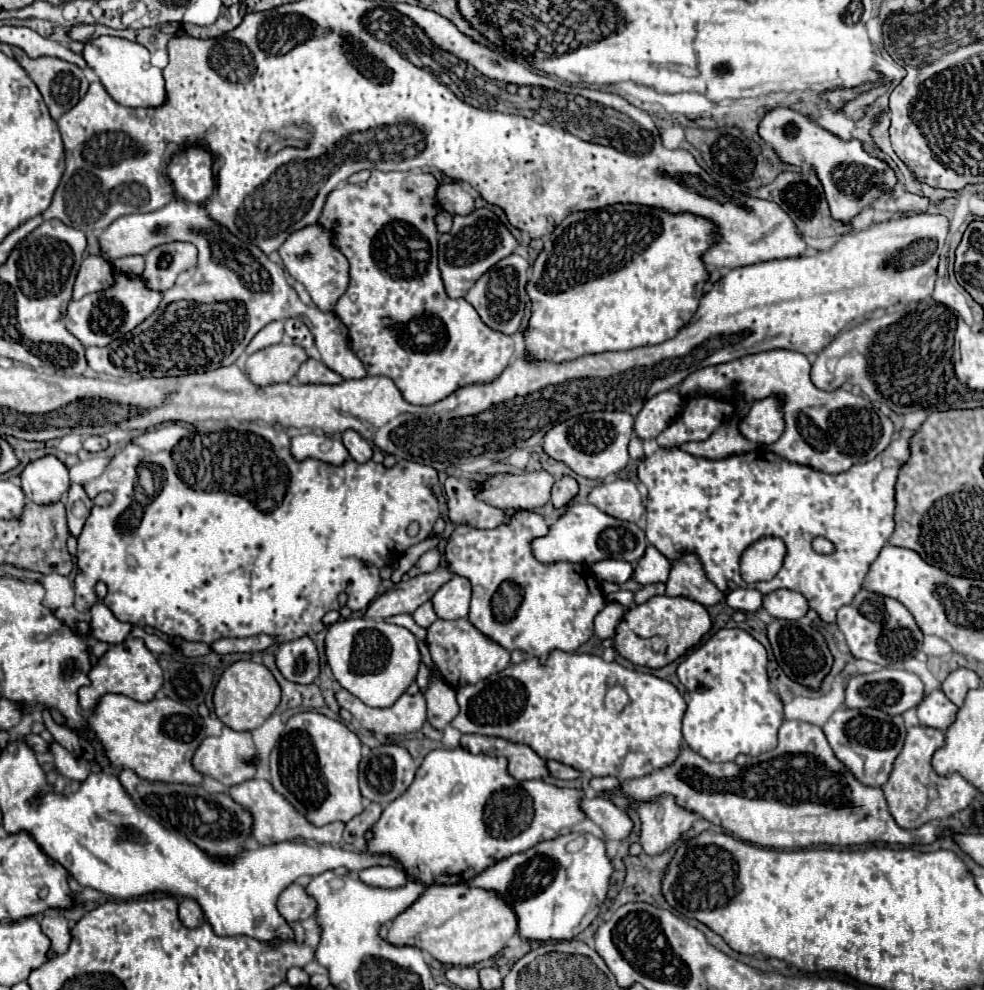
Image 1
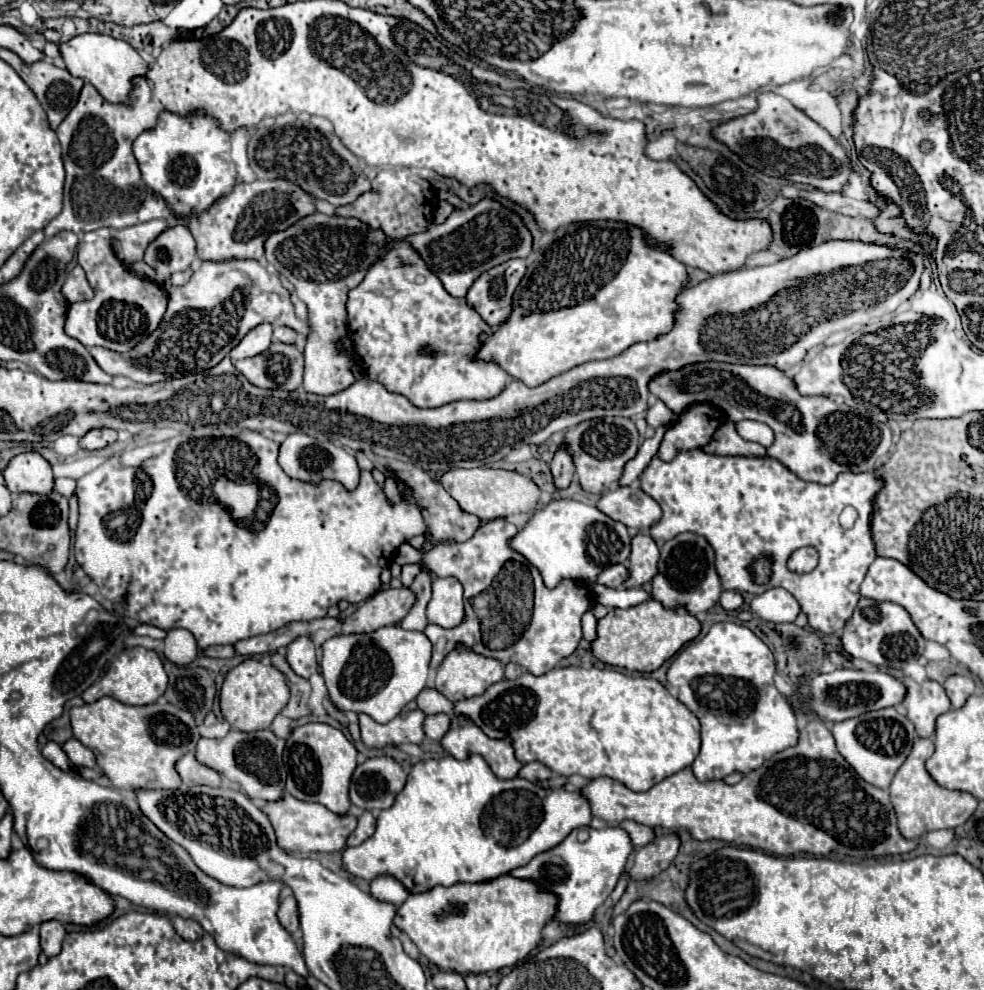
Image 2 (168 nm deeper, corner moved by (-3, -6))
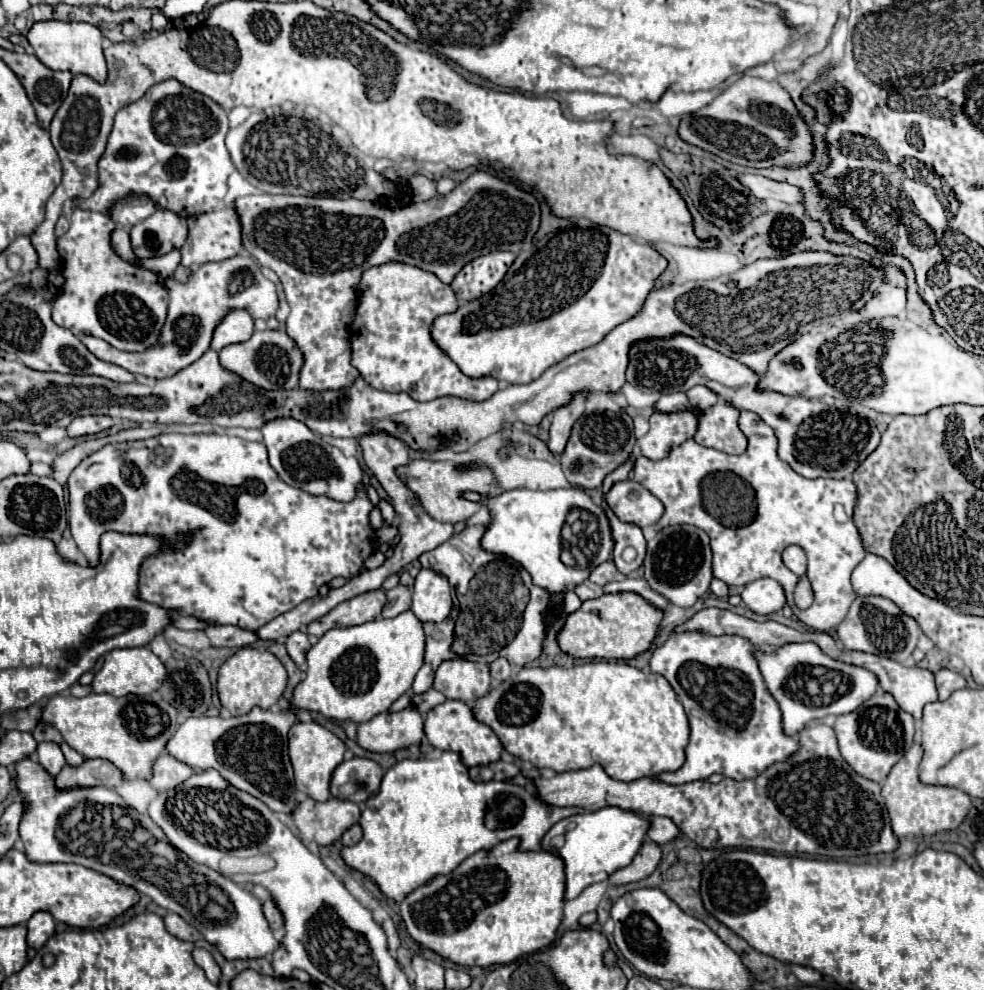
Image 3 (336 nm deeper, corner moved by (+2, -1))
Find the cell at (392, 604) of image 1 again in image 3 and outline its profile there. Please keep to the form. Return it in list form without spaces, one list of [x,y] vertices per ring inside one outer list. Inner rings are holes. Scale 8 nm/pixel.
[[[381,589],[367,591],[345,603],[339,603],[333,611],[329,611],[321,619],[309,623],[307,631],[315,637],[321,637],[333,627],[351,627],[351,625],[361,625],[361,623],[373,621],[377,615],[381,615],[385,601],[387,601],[385,591],[381,591]]]

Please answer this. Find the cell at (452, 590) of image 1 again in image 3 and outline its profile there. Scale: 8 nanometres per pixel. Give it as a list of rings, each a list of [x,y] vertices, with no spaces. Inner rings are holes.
[[[421,569],[415,577],[411,603],[411,611],[417,615],[417,619],[423,623],[439,623],[447,619],[451,605],[453,601],[447,577],[431,569]]]

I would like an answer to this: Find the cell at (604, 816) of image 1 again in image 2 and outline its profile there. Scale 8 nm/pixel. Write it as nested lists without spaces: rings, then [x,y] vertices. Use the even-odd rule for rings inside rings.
[[[622,820],[618,826],[628,832],[630,840],[636,848],[646,846],[654,838],[654,830],[650,826],[644,826],[644,824],[638,824],[638,822],[632,822],[632,820]]]

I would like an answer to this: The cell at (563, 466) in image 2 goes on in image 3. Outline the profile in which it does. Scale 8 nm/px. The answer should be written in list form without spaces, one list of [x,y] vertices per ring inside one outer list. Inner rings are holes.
[[[579,391],[577,395],[573,395],[573,399],[565,407],[557,407],[557,411],[553,411],[553,423],[551,423],[551,431],[549,431],[549,449],[555,455],[563,453],[571,427],[581,417],[589,395],[591,395],[589,391]]]

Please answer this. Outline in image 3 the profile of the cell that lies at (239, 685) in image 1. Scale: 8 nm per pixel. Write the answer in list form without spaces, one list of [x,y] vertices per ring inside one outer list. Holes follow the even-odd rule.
[[[243,647],[243,649],[237,649],[237,653],[233,653],[221,665],[217,691],[219,691],[221,705],[231,715],[245,715],[253,707],[269,709],[271,705],[275,705],[277,699],[283,695],[285,685],[287,685],[287,671],[285,671],[281,661],[273,653],[261,651],[261,649]]]

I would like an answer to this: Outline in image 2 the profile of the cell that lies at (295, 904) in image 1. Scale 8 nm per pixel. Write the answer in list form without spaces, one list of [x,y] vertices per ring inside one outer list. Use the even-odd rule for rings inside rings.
[[[288,896],[280,902],[280,910],[278,910],[278,920],[280,924],[288,930],[288,932],[296,932],[300,930],[300,916],[298,916],[298,904],[294,900],[294,896]]]

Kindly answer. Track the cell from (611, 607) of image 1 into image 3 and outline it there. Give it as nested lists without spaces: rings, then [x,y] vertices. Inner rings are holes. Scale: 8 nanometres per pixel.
[[[589,583],[577,585],[577,587],[575,587],[575,593],[577,593],[577,597],[579,597],[581,601],[587,601],[587,599],[593,599],[593,597],[599,597],[599,595],[601,595],[601,591],[599,591],[597,587],[589,585]]]

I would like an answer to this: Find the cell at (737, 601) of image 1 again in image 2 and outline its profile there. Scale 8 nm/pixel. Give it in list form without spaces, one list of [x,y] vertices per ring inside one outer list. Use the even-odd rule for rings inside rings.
[[[724,592],[720,596],[720,604],[724,610],[740,610],[744,604],[744,598],[738,592]]]

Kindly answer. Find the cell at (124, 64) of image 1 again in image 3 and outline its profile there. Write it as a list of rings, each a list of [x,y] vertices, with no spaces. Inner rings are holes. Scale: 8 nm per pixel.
[[[37,21],[27,31],[27,41],[35,51],[35,57],[53,71],[71,71],[73,75],[83,73],[99,83],[107,79],[107,63],[103,57],[103,35],[95,25],[71,23],[71,21]]]

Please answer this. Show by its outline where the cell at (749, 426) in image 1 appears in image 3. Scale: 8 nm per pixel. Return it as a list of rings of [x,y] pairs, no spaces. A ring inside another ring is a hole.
[[[741,411],[738,425],[749,445],[745,453],[739,455],[737,463],[733,455],[701,447],[695,439],[687,439],[673,447],[673,451],[661,461],[635,455],[633,479],[665,505],[665,513],[655,525],[657,531],[669,525],[695,525],[709,535],[715,579],[721,579],[731,587],[771,577],[785,589],[787,605],[793,609],[797,619],[815,631],[827,633],[845,619],[849,605],[857,597],[849,577],[855,565],[865,557],[857,527],[847,521],[839,523],[833,517],[835,503],[841,503],[847,515],[851,515],[857,501],[855,483],[851,479],[805,479],[797,475],[777,457],[775,431],[757,413]],[[719,471],[723,473],[711,475]],[[729,471],[737,473],[741,479],[737,479],[737,475],[729,475]],[[753,507],[757,507],[755,517]],[[789,545],[799,545],[807,553],[807,577],[813,585],[815,601],[805,611],[793,603],[797,579],[781,561],[781,553]]]

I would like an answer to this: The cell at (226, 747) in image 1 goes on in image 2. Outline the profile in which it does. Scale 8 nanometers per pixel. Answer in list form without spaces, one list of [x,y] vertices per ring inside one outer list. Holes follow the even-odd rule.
[[[188,752],[186,756],[182,756],[182,760],[178,760],[176,764],[176,770],[182,776],[182,782],[186,784],[206,784],[212,788],[220,788],[224,780],[220,772],[214,772],[206,764],[198,762],[194,752]]]

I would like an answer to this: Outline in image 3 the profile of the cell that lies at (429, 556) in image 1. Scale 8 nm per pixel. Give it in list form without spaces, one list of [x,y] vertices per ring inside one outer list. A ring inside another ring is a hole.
[[[397,585],[393,589],[387,591],[387,603],[381,611],[381,617],[395,617],[403,611],[409,609],[409,601],[411,601],[411,591],[403,585]]]

